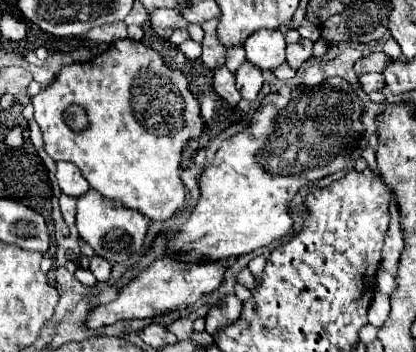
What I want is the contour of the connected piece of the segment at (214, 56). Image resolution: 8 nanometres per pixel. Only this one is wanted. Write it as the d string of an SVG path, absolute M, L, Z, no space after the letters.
M209 20L203 24L205 38L203 38L203 54L201 60L207 68L217 70L219 66L225 64L225 48L217 40L217 20Z

